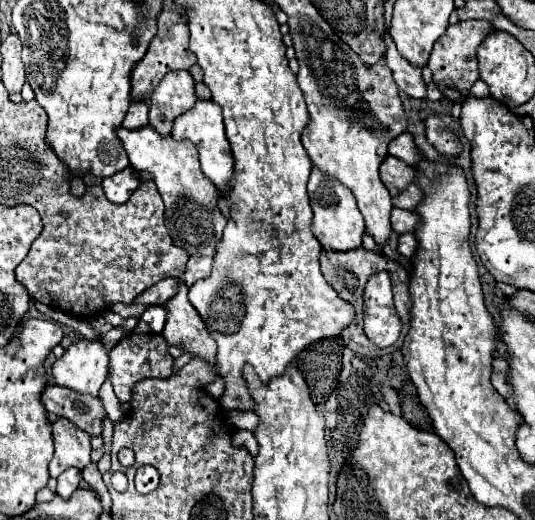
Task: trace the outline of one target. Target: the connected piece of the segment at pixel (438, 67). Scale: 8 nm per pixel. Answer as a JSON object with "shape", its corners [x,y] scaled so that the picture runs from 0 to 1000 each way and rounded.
{"shape":[[[860,40],[852,48],[841,48],[834,63],[811,83],[807,106],[800,113],[800,129],[807,133],[807,156],[819,163],[826,183],[841,190],[845,198],[867,198],[871,187],[879,183],[882,163],[897,152],[893,140],[893,117],[890,117],[890,90],[901,83],[901,75],[920,60],[916,40]]]}

